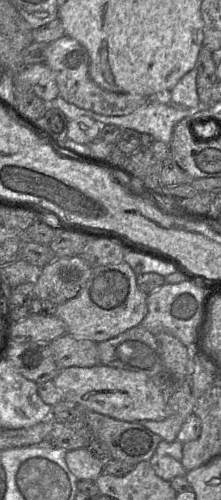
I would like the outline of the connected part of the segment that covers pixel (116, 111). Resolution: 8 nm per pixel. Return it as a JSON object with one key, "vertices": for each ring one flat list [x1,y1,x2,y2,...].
{"vertices":[[67,35,48,44,44,63,55,74,59,96,81,109,105,116,123,116,135,112,151,100,142,95,109,92,97,85,89,74,87,50]]}

